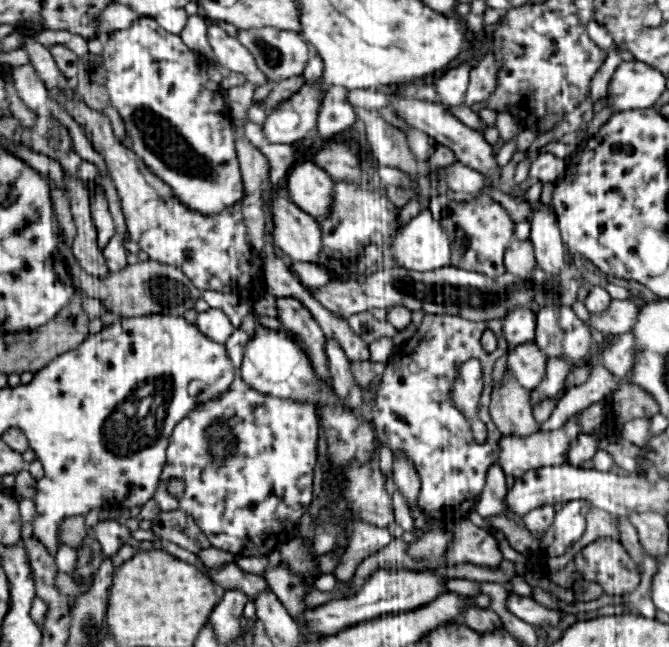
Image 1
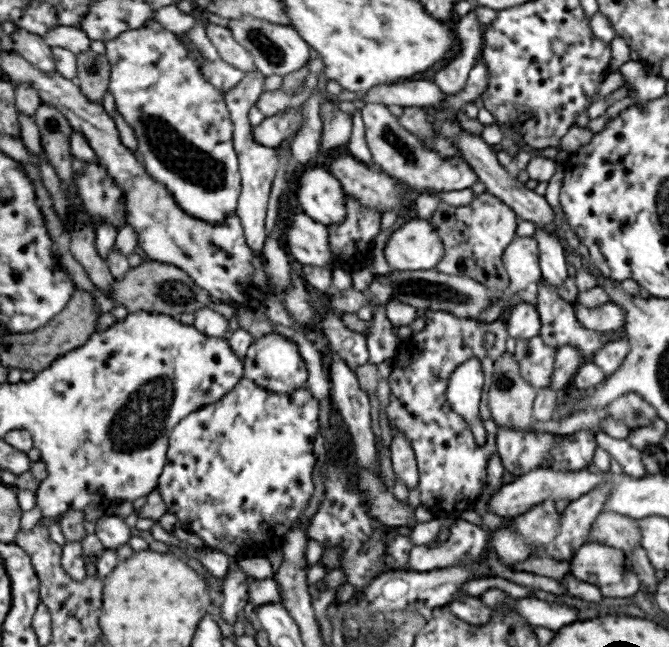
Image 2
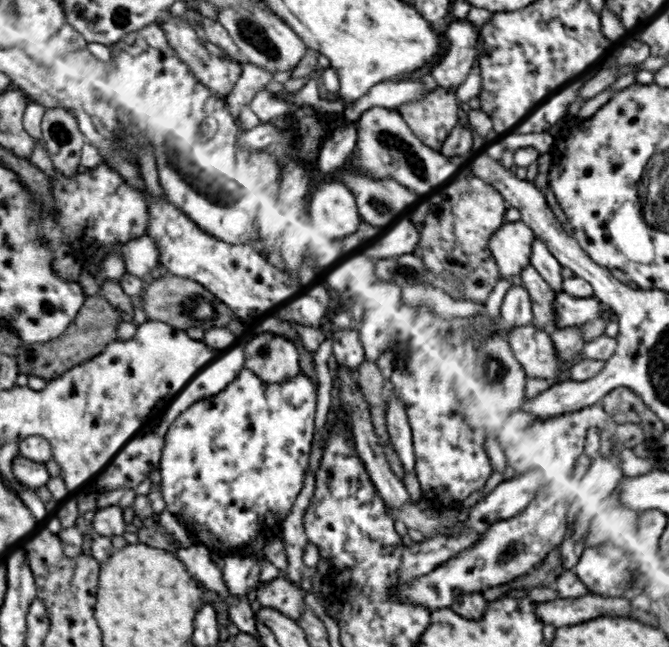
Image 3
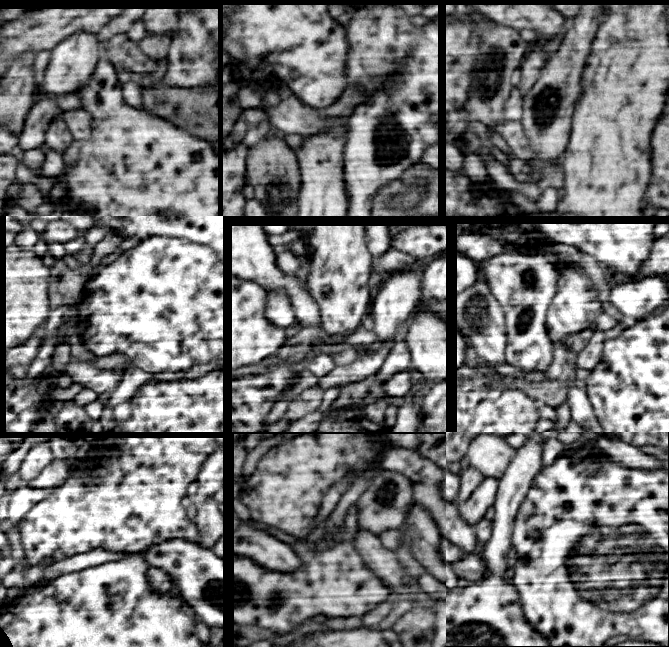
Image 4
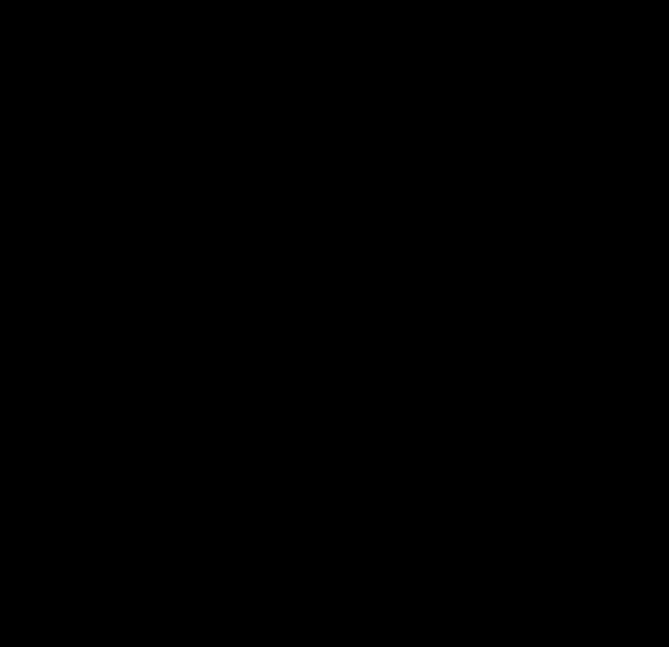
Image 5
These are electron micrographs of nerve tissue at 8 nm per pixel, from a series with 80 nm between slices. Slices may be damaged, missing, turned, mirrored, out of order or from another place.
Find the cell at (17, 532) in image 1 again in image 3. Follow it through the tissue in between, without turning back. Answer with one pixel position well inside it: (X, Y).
(8, 526)

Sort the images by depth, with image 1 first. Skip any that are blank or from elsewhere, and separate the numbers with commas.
1, 2, 3, 4

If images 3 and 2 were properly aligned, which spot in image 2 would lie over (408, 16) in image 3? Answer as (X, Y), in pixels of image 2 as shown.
(410, 16)

